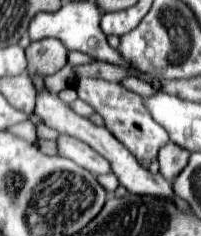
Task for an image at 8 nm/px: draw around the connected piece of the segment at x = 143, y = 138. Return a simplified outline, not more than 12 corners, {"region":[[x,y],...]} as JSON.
{"region":[[118,83],[74,89],[138,161],[154,161],[168,133]]}

